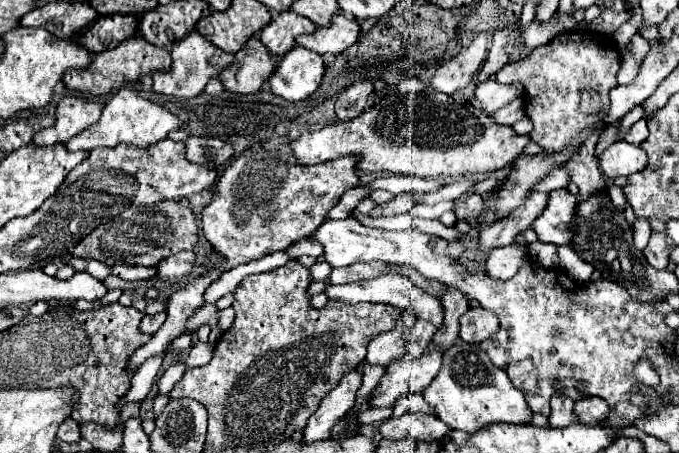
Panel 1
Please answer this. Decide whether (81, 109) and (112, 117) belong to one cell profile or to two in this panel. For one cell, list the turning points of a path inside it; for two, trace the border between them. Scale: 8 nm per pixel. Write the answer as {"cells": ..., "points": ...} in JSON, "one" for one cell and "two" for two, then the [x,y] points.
{"cells":"two","points":[[65,145],[71,138],[74,138],[77,134],[80,134],[83,130],[88,129],[89,126],[99,121],[103,103]]}

